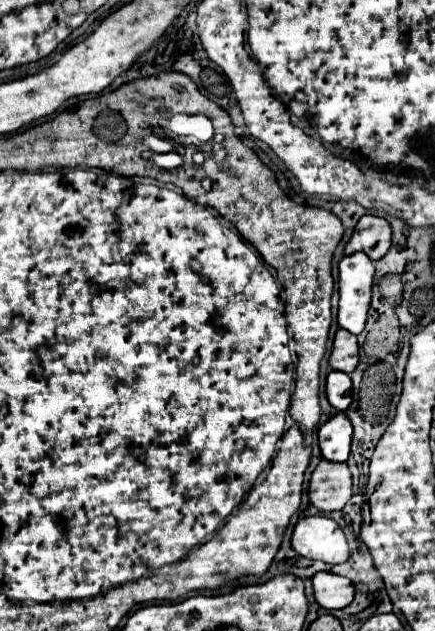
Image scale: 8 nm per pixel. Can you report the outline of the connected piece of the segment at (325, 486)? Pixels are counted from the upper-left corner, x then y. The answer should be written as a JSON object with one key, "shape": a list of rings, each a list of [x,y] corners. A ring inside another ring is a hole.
{"shape":[[[322,459],[312,473],[308,495],[320,511],[342,509],[352,497],[352,473],[348,465]]]}

